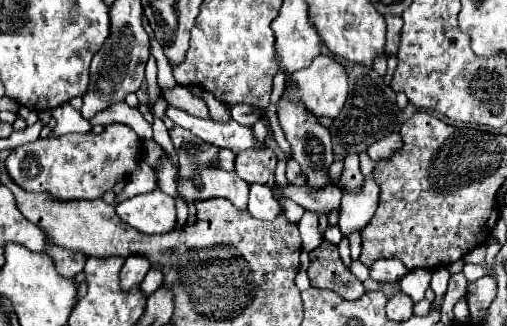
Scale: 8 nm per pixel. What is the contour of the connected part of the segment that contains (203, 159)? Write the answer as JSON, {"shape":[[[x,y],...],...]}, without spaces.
{"shape":[[[174,126],[170,130],[170,138],[174,142],[174,148],[178,152],[178,194],[188,202],[194,204],[196,200],[208,200],[208,198],[228,198],[236,208],[246,210],[248,204],[248,184],[240,180],[234,172],[224,172],[222,168],[212,166],[212,160],[218,156],[218,148],[212,148],[212,144],[204,144],[198,136],[192,136],[192,132]]]}

